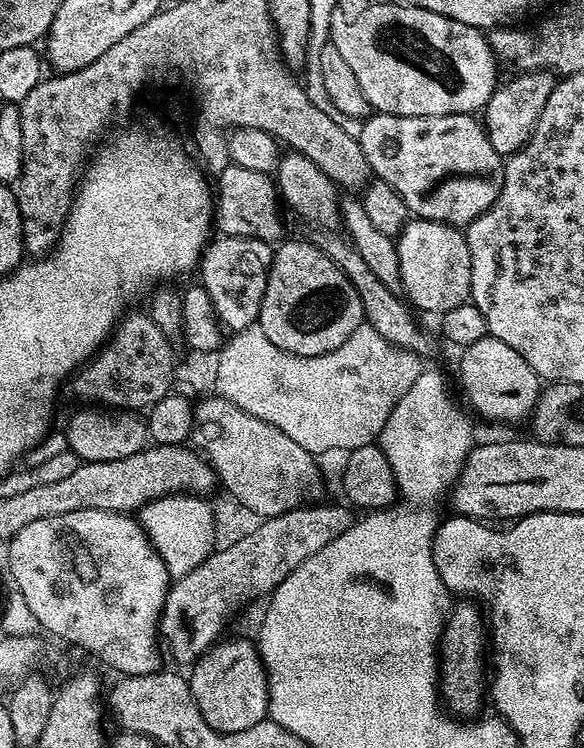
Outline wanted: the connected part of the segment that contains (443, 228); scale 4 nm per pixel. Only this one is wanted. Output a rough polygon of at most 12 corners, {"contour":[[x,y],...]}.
{"contour":[[409,219],[396,240],[413,309],[471,297],[459,227]]}

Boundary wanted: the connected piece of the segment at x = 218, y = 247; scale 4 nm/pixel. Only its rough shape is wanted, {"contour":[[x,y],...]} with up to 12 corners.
{"contour":[[220,236],[199,283],[225,329],[259,321],[271,244]]}

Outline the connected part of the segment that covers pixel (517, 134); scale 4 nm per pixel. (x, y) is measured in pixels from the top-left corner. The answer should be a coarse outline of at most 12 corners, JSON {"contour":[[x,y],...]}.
{"contour":[[551,72],[499,85],[482,127],[501,158],[532,137],[555,90]]}

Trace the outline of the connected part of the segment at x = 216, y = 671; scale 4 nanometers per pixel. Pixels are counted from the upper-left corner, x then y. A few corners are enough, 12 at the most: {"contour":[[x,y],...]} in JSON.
{"contour":[[221,639],[187,682],[206,722],[246,730],[268,716],[260,649]]}

